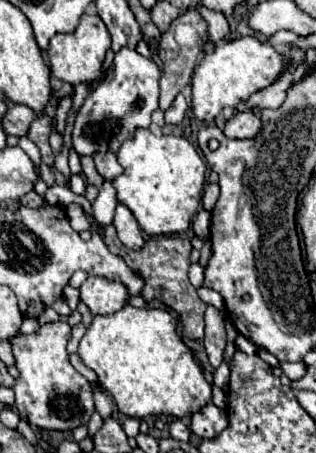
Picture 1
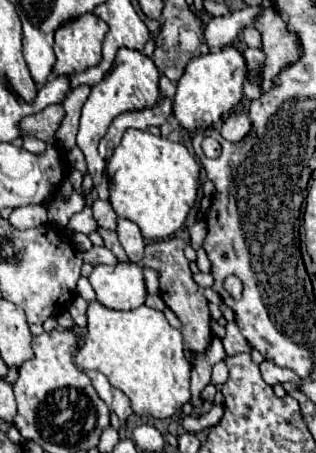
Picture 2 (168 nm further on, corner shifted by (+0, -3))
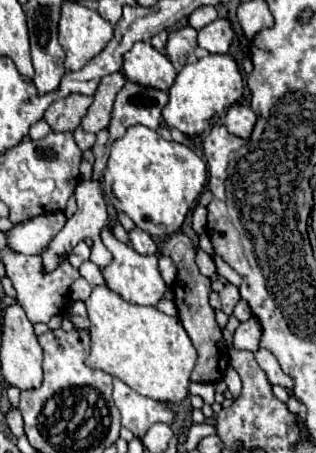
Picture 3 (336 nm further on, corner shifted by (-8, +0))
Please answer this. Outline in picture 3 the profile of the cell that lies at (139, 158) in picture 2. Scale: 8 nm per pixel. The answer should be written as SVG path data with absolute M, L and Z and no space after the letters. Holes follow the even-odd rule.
M132 126L124 138L116 140L104 170L104 188L108 202L126 212L138 228L150 236L174 234L186 214L198 202L206 186L206 164L184 144L164 140L156 130L146 126Z

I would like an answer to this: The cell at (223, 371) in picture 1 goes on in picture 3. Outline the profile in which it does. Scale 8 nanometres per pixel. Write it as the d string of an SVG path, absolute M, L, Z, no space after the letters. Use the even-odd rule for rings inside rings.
M250 318L242 322L234 332L234 348L238 350L258 350L258 338L260 338L260 324L256 318Z

